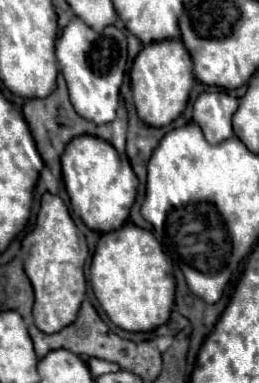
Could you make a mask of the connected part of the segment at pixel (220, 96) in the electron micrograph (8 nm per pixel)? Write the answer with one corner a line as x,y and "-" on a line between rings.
205,91
193,105
193,121
203,129
205,139
217,145
233,137
231,117
237,111
239,101
223,91

